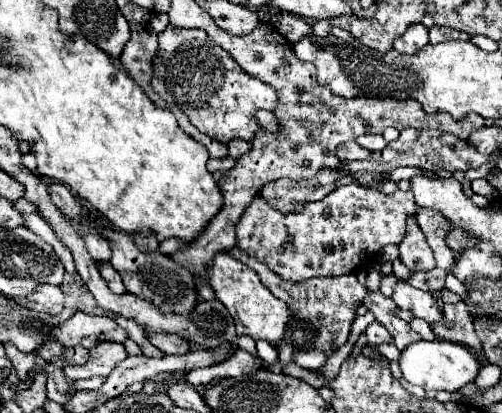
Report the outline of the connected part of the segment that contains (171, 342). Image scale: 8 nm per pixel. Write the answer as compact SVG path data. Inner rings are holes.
M148 333L148 337L150 337L150 343L154 347L158 347L166 355L186 355L192 349L188 341L182 341L182 337L170 337L168 333L166 335L162 333L158 337L154 337L152 333Z

